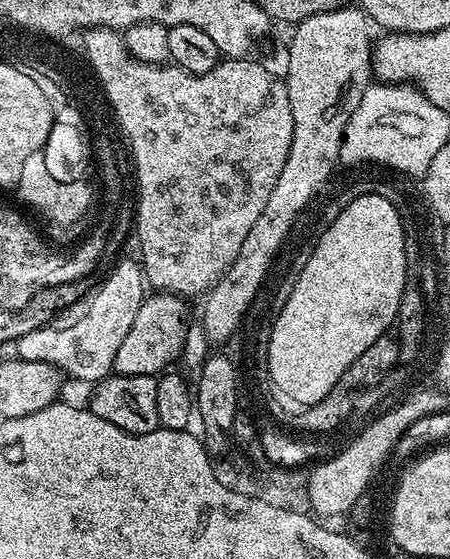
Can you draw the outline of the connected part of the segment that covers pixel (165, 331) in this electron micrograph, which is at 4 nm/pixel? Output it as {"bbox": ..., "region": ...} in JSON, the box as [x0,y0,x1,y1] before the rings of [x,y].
{"bbox":[114,292,187,376],"region":[[[155,292],[144,297],[129,336],[125,336],[121,348],[117,348],[114,373],[155,376],[166,371],[170,367],[167,365],[182,352],[187,342],[187,306],[184,299],[174,294]]]}

